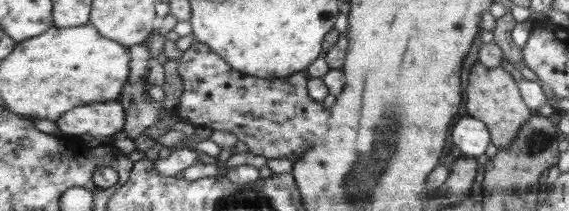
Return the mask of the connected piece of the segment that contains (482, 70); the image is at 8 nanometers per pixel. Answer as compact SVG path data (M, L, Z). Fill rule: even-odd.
M476 61L466 86L466 115L482 120L489 128L491 142L498 150L510 148L520 129L526 125L526 120L534 114L528 109L520 95L517 82L503 68L486 68Z

